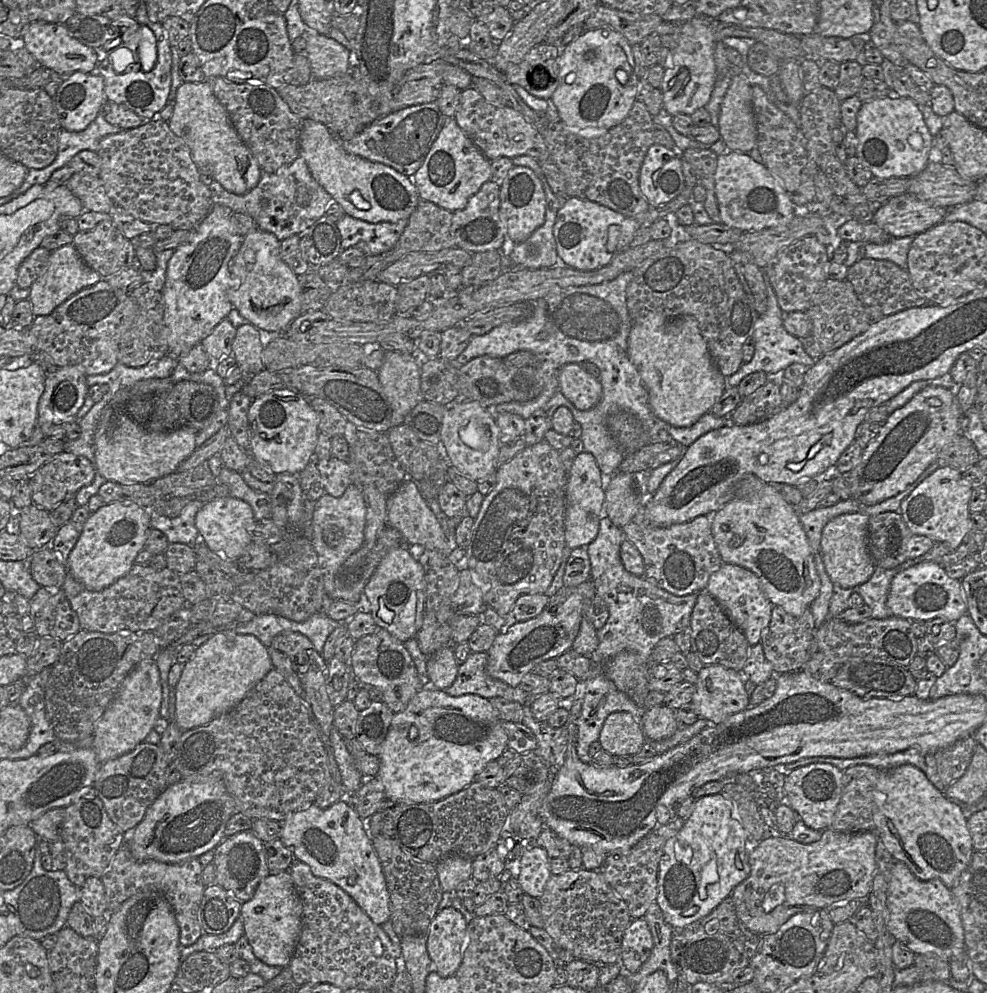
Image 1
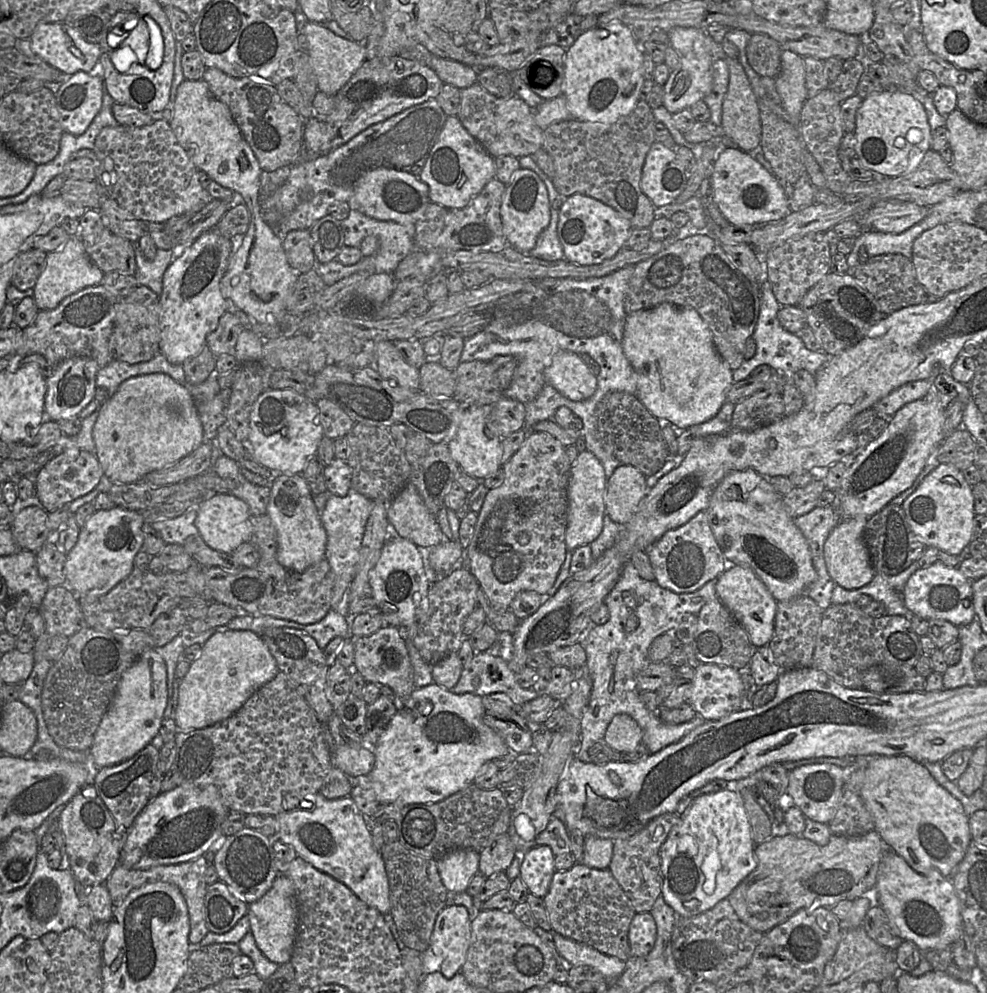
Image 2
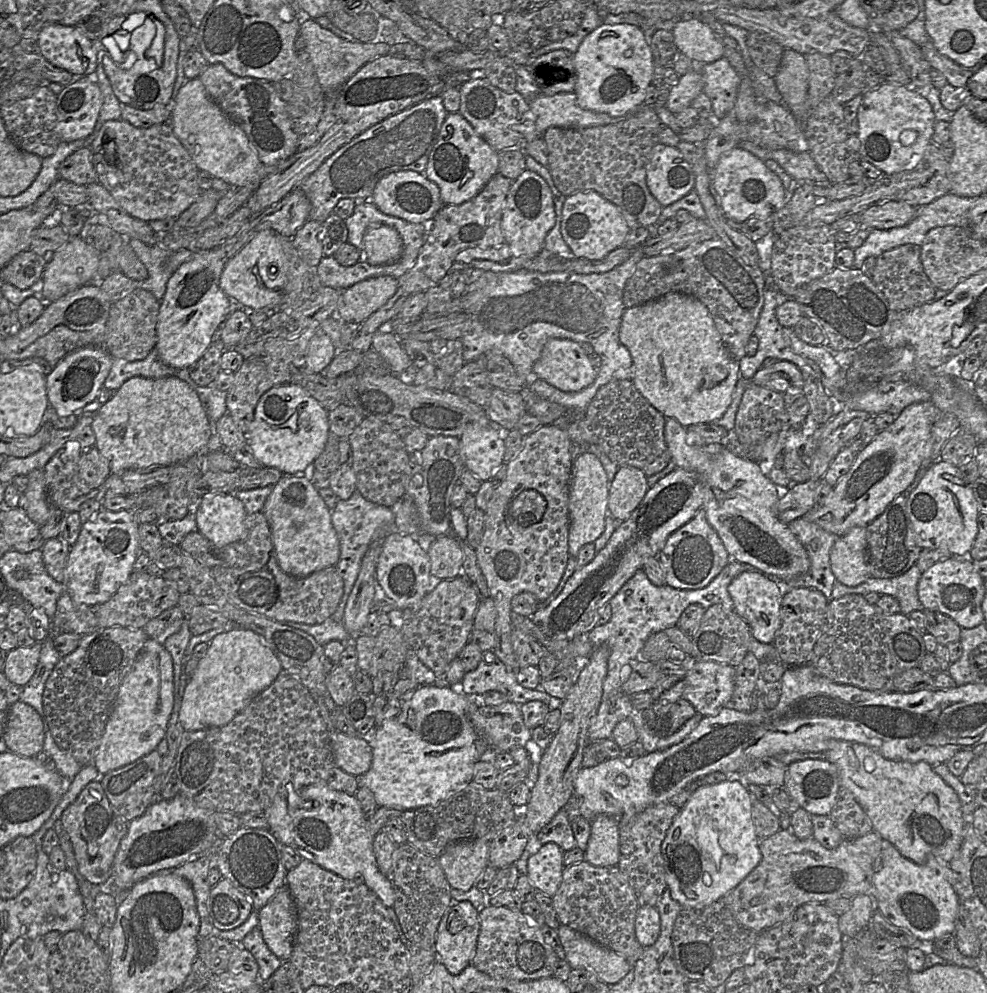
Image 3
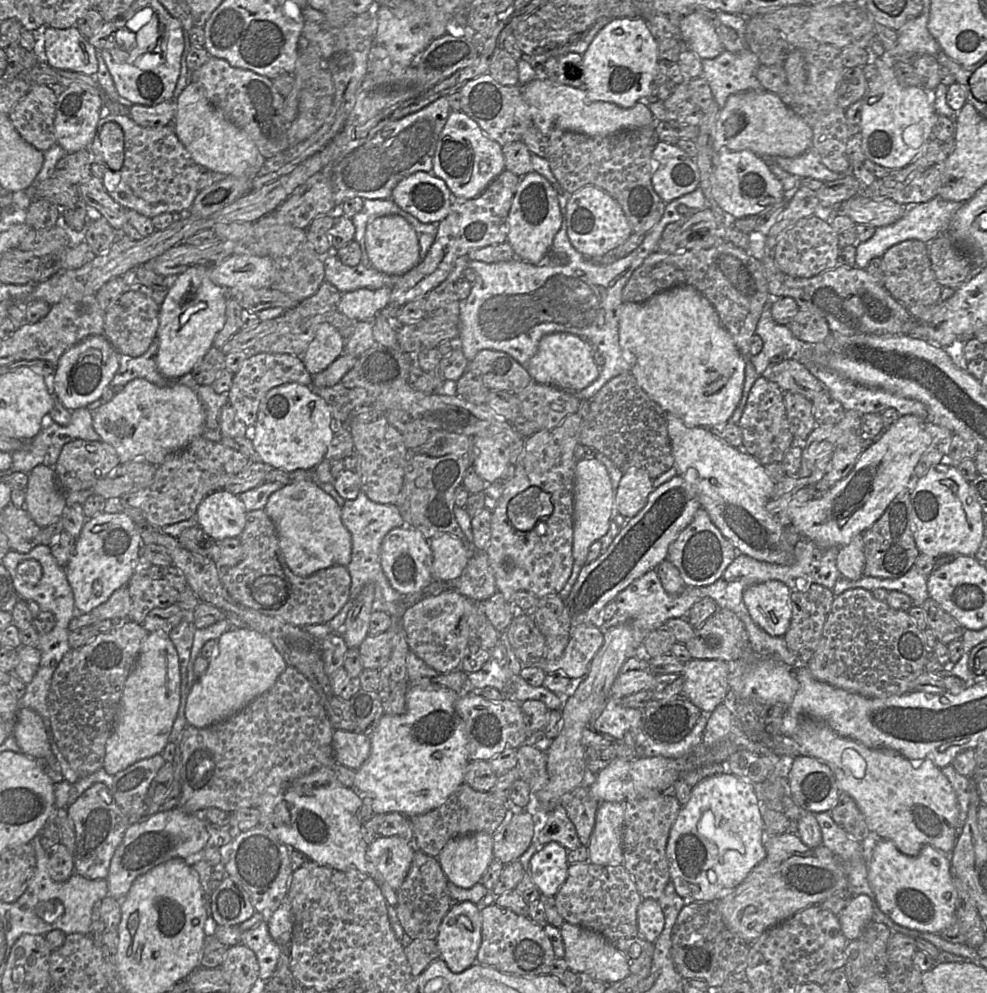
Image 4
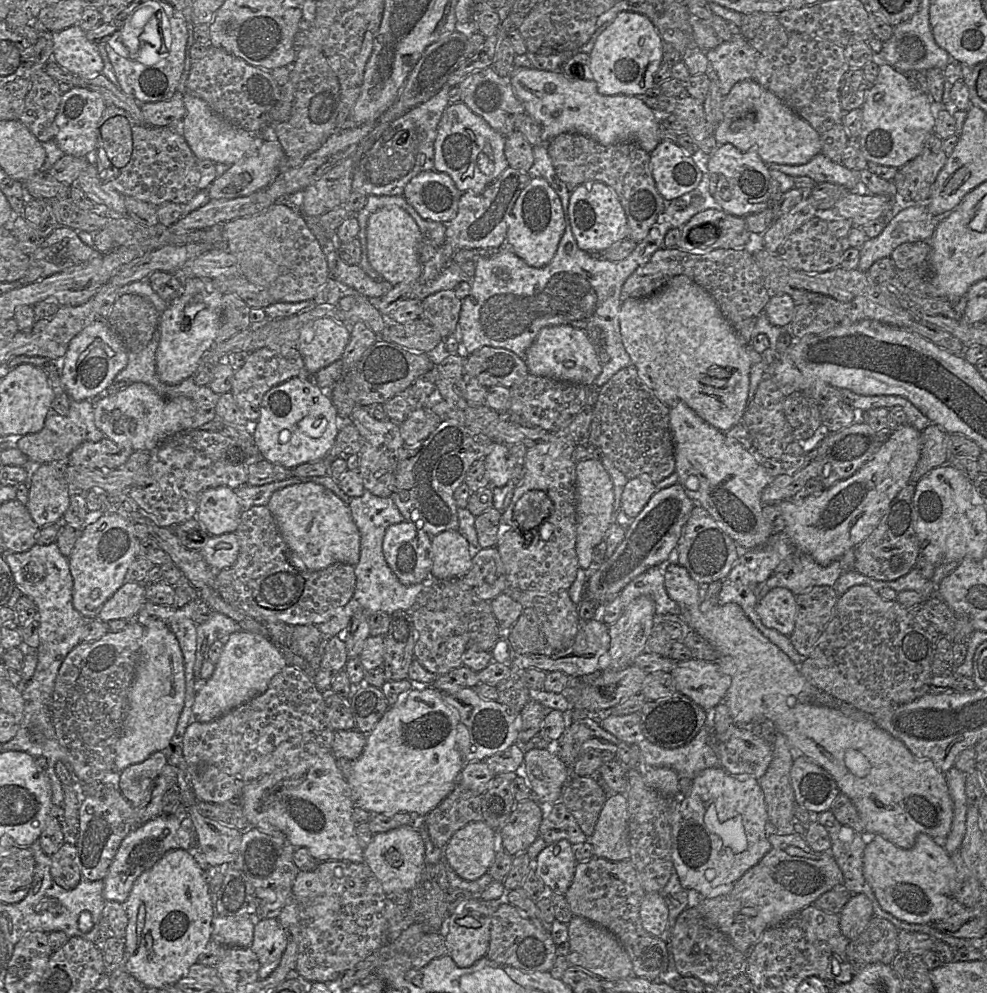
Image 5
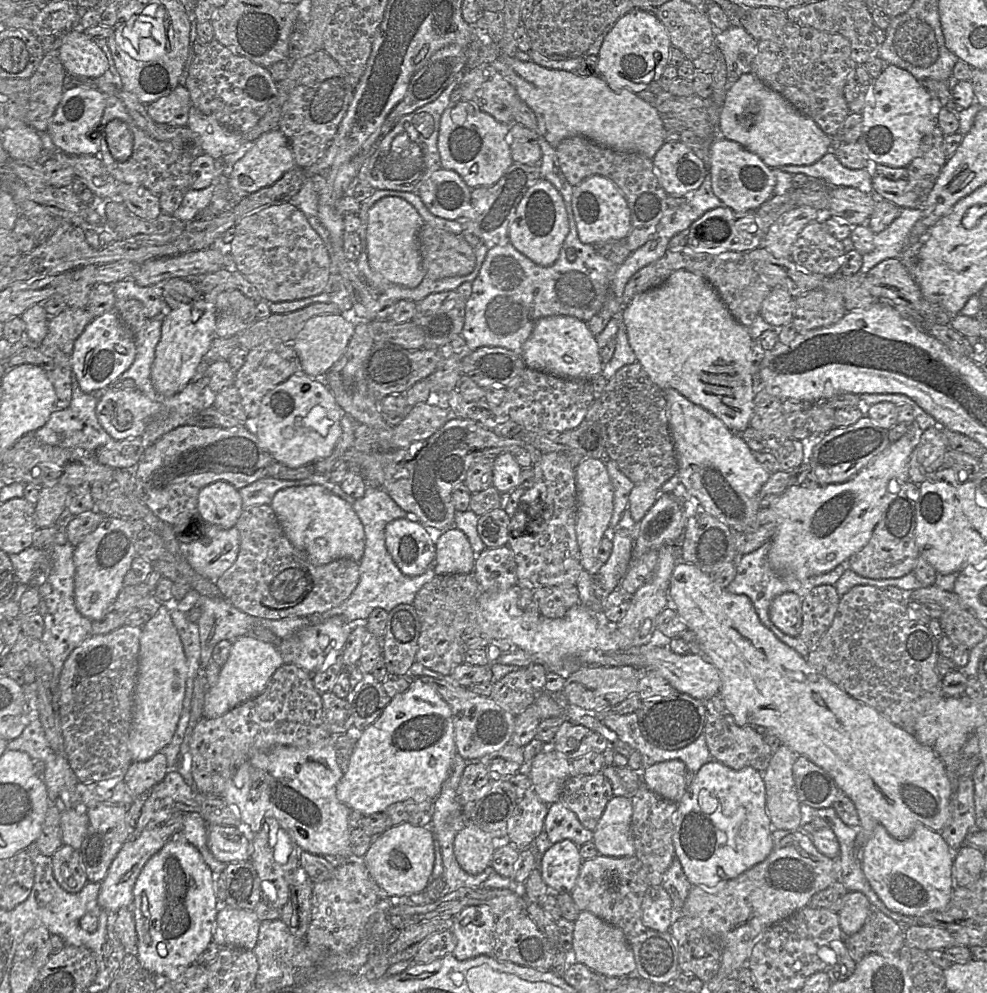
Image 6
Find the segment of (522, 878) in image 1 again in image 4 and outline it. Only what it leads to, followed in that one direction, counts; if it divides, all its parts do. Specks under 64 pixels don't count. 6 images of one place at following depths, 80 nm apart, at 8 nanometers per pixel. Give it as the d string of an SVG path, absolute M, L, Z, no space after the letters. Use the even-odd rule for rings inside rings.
M552 841L530 859L530 876L541 894L555 896L568 876L567 849Z

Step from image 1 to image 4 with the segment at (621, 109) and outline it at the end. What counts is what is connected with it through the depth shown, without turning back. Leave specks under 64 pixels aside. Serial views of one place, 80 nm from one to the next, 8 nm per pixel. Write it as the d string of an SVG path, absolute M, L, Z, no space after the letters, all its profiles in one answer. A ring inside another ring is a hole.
M617 17L595 36L583 56L584 90L590 101L614 103L623 108L634 106L650 92L658 68L658 42L648 23L641 17Z

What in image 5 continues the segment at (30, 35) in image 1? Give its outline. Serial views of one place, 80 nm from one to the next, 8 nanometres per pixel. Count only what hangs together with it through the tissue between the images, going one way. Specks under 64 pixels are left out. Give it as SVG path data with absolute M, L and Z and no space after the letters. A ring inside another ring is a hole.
M78 25L52 33L54 60L79 77L101 74L104 64L97 44L90 41Z

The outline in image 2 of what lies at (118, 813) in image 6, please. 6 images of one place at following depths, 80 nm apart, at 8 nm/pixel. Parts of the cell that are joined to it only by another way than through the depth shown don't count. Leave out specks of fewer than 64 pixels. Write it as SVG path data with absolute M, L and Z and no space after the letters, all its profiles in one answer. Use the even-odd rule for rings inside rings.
M85 784L79 789L64 805L59 818L69 859L69 870L75 881L86 888L105 884L119 864L120 851L128 829L114 820L94 784Z

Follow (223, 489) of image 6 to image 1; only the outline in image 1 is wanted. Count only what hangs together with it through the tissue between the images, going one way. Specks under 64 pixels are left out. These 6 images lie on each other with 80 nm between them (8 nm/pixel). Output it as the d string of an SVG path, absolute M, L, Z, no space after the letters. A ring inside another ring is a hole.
M230 495L205 503L195 517L195 526L208 548L229 560L238 560L252 543L255 522L251 506L246 501Z

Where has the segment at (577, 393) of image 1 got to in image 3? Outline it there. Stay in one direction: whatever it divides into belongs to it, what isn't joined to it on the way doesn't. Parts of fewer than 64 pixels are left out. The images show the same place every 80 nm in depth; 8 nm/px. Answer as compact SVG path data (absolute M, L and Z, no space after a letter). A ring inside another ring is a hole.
M569 339L548 340L540 358L533 365L533 377L566 393L575 393L585 389L596 380L597 375L582 345Z

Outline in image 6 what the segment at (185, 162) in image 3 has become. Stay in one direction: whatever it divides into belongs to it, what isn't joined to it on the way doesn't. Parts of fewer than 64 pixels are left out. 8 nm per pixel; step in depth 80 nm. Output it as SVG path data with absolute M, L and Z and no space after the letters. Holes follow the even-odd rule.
M116 95L106 96L106 105L97 132L100 135L100 150L95 157L102 161L108 174L117 182L143 186L158 196L168 190L186 191L190 188L190 165L193 160L181 154L170 142L155 140L137 127L124 104ZM113 119L125 122L133 135L132 154L125 162L117 162L113 159L105 139L104 127Z

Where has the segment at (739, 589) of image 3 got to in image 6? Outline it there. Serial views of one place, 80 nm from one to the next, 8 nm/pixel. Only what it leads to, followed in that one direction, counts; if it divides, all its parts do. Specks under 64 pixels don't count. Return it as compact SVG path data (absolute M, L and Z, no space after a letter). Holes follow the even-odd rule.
M794 592L778 595L770 604L769 617L782 632L797 637L802 624L802 597Z

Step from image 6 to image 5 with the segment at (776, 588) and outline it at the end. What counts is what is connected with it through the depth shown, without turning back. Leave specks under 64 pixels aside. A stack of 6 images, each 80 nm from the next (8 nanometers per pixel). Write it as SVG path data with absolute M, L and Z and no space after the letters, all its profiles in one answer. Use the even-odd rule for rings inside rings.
M784 531L773 533L768 541L760 547L742 550L743 553L739 555L729 574L722 580L722 587L718 596L719 604L736 603L741 606L757 629L778 646L794 664L799 666L806 657L796 651L789 636L768 628L762 623L756 612L756 605L775 587L788 588L794 595L806 593L816 585L833 587L842 574L841 561L836 559L827 566L818 564L808 553L800 550Z

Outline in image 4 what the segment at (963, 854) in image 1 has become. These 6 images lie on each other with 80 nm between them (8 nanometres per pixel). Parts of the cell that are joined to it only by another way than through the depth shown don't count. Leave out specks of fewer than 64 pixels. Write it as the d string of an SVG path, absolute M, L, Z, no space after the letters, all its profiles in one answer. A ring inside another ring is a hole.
M803 715L790 737L798 746L798 755L817 758L832 770L840 791L848 794L864 816L868 829L882 839L892 841L908 856L916 856L923 845L931 845L944 854L951 854L958 836L958 802L955 791L941 769L924 759L913 763L900 753L887 748L870 748L837 734L822 720Z

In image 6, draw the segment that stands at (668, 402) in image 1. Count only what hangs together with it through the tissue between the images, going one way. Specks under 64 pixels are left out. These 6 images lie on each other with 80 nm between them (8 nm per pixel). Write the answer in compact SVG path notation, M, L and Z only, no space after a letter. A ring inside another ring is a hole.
M683 269L674 271L661 285L636 295L623 308L620 319L637 362L662 390L677 390L692 403L715 415L735 433L740 434L750 426L755 394L749 329L733 318L716 290L702 276Z

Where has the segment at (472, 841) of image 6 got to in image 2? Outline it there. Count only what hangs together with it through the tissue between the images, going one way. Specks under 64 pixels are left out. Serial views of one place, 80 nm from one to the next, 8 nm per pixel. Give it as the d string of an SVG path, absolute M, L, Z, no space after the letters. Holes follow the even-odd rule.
M455 849L437 859L444 886L454 893L465 892L471 879L479 873L480 853L472 849Z

